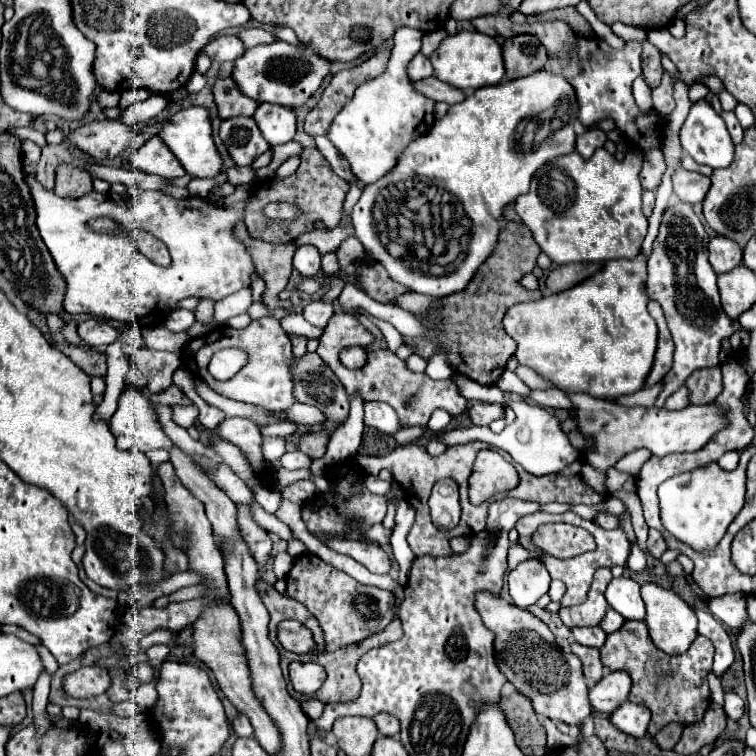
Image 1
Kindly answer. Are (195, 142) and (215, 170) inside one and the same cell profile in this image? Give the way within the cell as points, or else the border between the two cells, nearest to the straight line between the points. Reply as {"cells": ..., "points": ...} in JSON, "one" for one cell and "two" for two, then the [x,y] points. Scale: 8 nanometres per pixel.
{"cells":"one","points":[[213,164]]}

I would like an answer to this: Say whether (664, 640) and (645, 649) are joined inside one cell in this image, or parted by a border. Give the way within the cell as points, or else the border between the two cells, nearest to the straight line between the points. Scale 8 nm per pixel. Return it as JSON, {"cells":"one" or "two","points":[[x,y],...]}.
{"cells":"two","points":[[644,621],[647,623],[649,634],[655,646],[665,652],[665,654],[684,654],[698,635]]}

